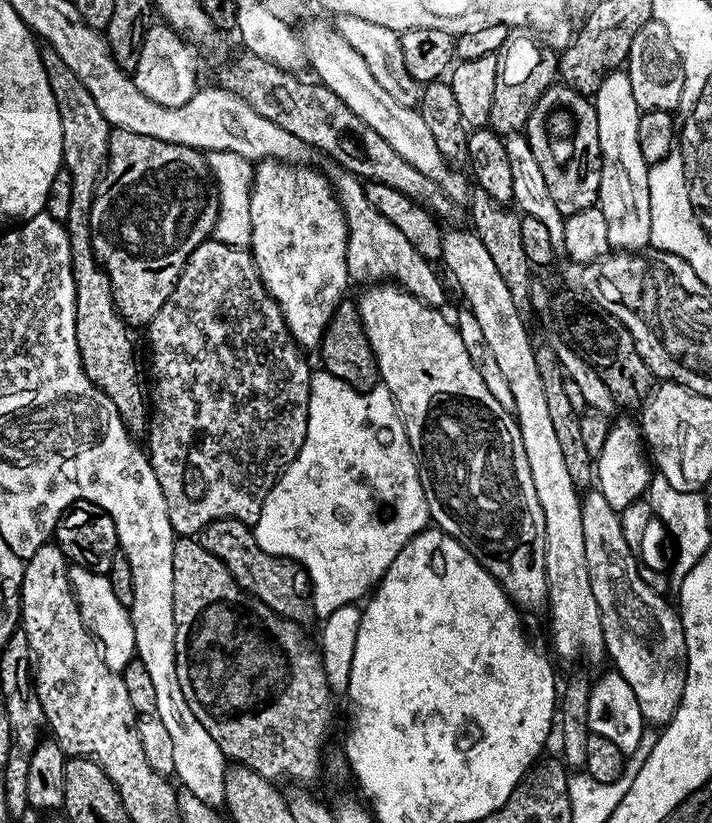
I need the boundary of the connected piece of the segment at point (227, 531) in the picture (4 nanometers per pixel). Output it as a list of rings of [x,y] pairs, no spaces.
[[[222,518],[210,522],[198,533],[200,545],[214,554],[230,570],[244,592],[258,598],[270,610],[292,620],[295,624],[307,626],[314,620],[312,606],[312,582],[308,572],[294,560],[284,556],[271,556],[258,546],[255,531],[249,525],[234,518]]]

